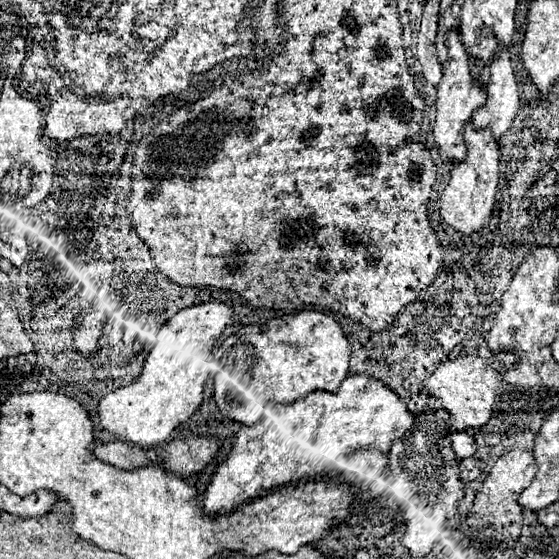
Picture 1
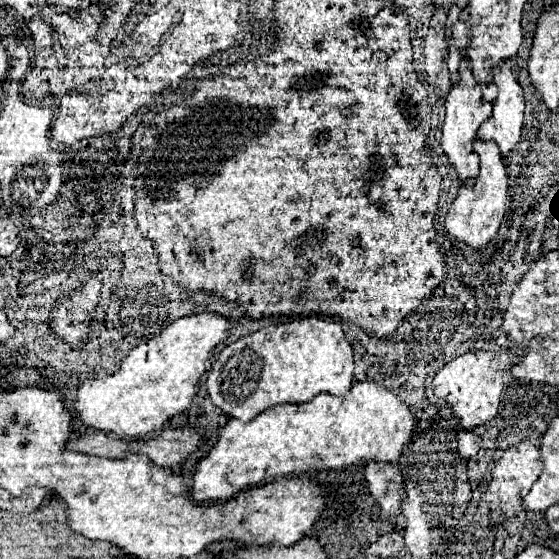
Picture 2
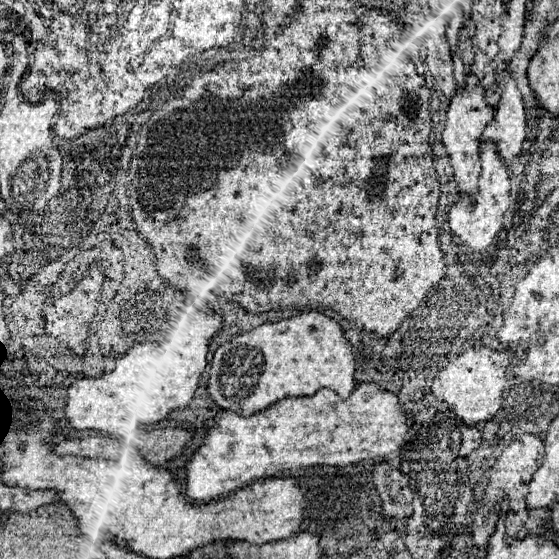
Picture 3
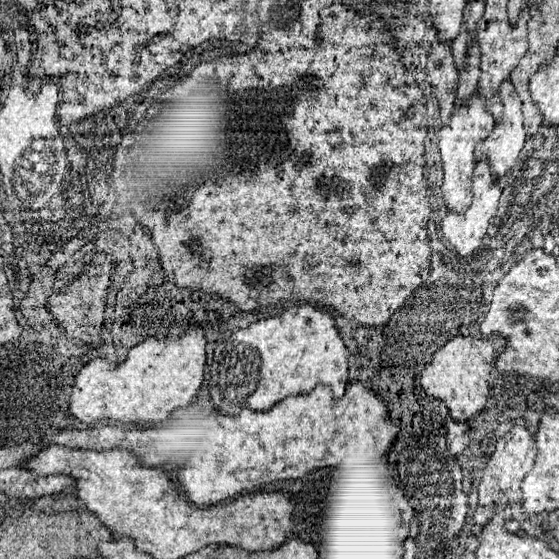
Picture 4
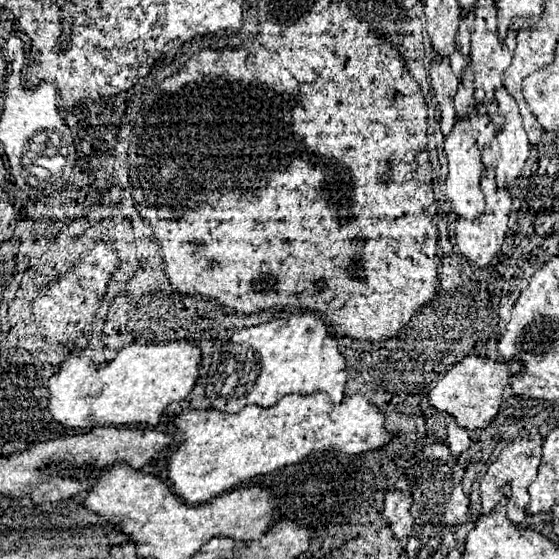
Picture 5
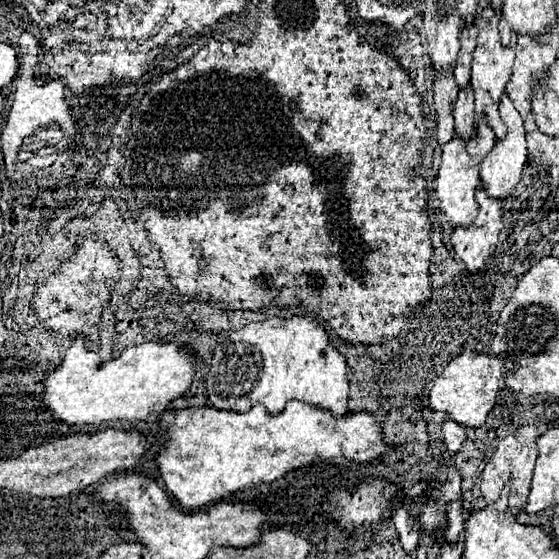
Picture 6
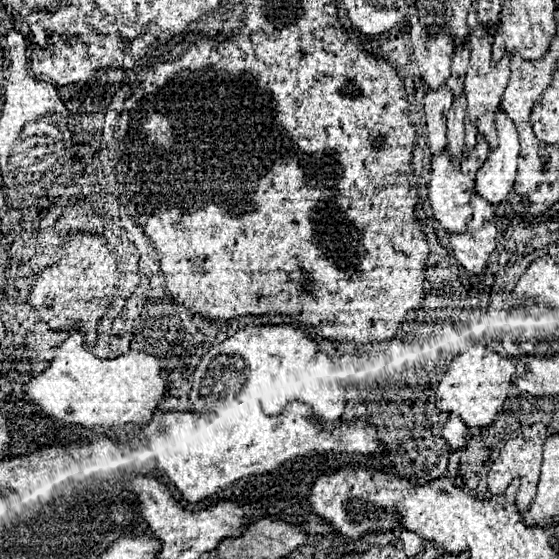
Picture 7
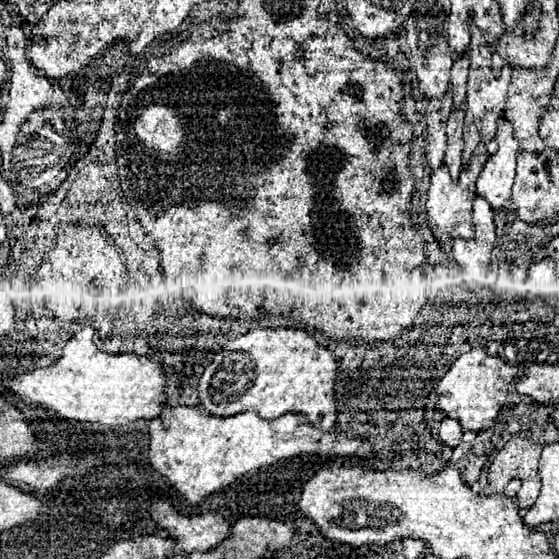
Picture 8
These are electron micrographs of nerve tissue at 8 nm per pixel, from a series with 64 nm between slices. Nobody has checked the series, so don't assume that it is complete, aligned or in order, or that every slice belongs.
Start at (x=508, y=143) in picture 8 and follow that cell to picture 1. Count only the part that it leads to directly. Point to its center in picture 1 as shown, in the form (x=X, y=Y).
(x=498, y=115)

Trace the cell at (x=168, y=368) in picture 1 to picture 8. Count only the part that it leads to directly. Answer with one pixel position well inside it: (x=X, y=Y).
(x=86, y=385)

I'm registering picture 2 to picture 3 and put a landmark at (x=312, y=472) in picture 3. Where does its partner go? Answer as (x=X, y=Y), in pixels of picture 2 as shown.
(x=310, y=475)

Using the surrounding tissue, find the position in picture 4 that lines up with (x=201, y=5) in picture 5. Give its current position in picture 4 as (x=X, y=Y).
(x=205, y=8)

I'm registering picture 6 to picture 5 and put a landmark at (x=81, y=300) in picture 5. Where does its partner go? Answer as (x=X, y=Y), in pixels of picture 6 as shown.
(x=81, y=301)

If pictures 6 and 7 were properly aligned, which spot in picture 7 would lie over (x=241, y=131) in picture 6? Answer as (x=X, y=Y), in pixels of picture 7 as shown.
(x=234, y=131)

